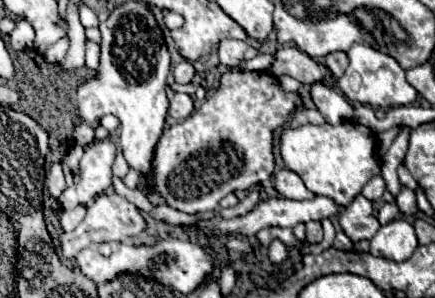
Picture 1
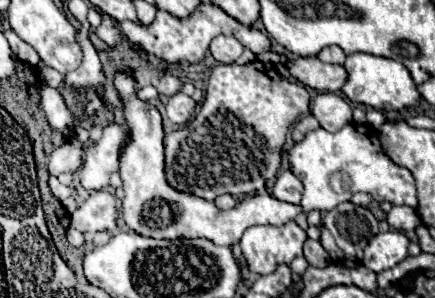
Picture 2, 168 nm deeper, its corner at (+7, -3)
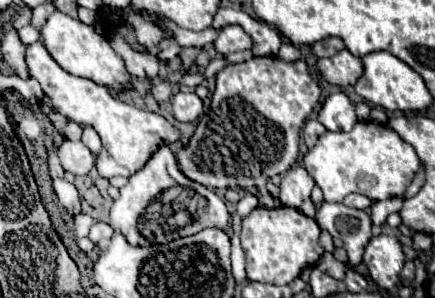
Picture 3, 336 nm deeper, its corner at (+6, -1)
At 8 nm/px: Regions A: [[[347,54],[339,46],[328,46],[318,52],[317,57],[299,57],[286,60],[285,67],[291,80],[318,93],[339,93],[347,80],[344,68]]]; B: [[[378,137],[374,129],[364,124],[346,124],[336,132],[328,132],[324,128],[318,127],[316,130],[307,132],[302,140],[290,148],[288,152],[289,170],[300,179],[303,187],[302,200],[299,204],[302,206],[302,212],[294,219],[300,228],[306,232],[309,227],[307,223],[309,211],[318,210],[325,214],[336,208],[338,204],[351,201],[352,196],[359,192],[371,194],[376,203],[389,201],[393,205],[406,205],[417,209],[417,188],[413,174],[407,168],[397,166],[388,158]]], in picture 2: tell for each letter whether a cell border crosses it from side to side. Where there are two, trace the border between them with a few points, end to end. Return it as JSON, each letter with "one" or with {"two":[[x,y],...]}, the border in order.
{"A":{"two":[[317,56],[321,61],[343,65]]},"B":"one"}

